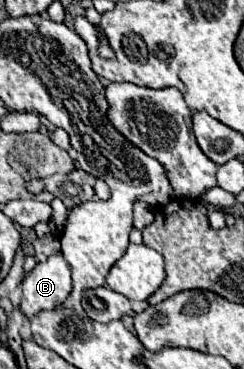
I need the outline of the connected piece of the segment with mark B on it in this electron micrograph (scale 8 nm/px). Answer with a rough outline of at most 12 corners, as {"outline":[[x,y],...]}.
{"outline":[[62,255],[22,279],[20,311],[32,319],[72,291]]}

